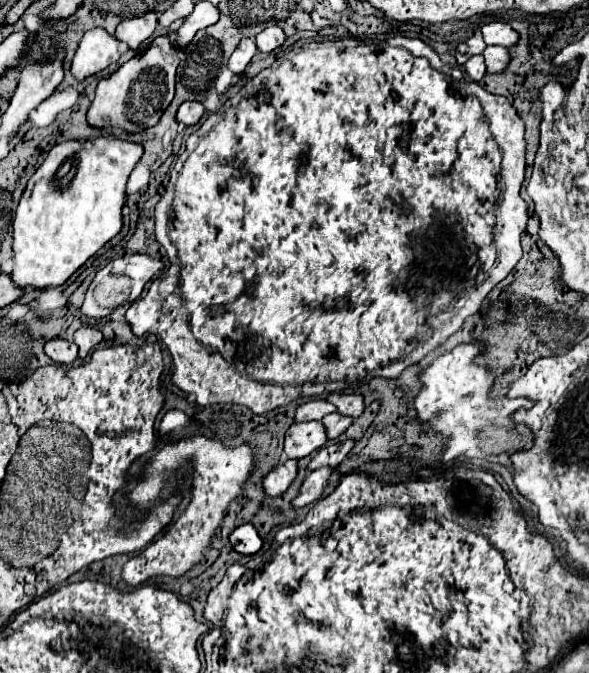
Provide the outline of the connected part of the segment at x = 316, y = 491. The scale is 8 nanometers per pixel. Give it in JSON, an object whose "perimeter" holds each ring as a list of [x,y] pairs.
{"perimeter":[[[324,467],[324,469],[316,469],[312,473],[306,475],[302,487],[300,487],[300,493],[292,499],[292,509],[302,509],[314,501],[318,501],[322,497],[322,491],[324,491],[324,485],[328,481],[328,477],[334,473],[334,469],[330,467]]]}

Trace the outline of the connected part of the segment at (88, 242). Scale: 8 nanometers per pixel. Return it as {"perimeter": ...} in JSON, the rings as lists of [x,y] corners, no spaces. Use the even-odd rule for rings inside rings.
{"perimeter":[[[98,137],[94,143],[66,141],[50,149],[44,163],[30,177],[18,209],[14,213],[14,269],[10,273],[16,287],[26,289],[46,289],[64,285],[76,269],[80,269],[106,241],[122,229],[122,207],[126,201],[126,181],[142,157],[142,145],[126,143],[114,137]]]}

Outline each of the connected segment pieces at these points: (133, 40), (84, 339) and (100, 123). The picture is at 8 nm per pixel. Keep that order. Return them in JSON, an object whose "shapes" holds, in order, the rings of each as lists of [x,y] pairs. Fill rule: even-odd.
{"shapes":[[[[146,13],[146,15],[140,15],[140,17],[134,17],[134,19],[124,19],[118,23],[116,31],[114,31],[114,37],[122,43],[128,45],[128,49],[136,51],[140,47],[142,41],[146,41],[154,29],[158,25],[158,17],[156,13]]],[[[80,327],[74,333],[74,341],[80,347],[80,359],[86,359],[88,353],[102,343],[102,333],[94,327]]],[[[170,35],[158,37],[142,55],[134,55],[108,79],[100,79],[86,115],[88,125],[98,129],[122,129],[124,133],[140,133],[148,127],[154,127],[174,97],[180,53],[180,49],[172,47]]]]}

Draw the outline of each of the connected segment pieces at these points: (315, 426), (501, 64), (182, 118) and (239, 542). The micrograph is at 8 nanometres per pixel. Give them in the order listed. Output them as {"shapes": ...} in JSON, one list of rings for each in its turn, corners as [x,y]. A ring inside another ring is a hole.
{"shapes":[[[[320,421],[292,423],[286,431],[284,453],[288,459],[302,459],[318,451],[326,443],[326,431]]],[[[488,45],[482,55],[486,59],[486,71],[488,73],[498,73],[498,71],[506,69],[506,65],[510,63],[510,55],[508,55],[508,51],[504,47]]],[[[186,101],[186,103],[180,105],[180,109],[176,113],[176,121],[184,123],[184,125],[196,125],[202,115],[204,115],[204,105],[202,103]]],[[[246,523],[246,525],[240,525],[236,527],[232,533],[230,533],[230,545],[236,553],[242,553],[242,555],[254,555],[260,551],[262,547],[262,537],[258,535],[258,531],[254,529],[254,525]]]]}

